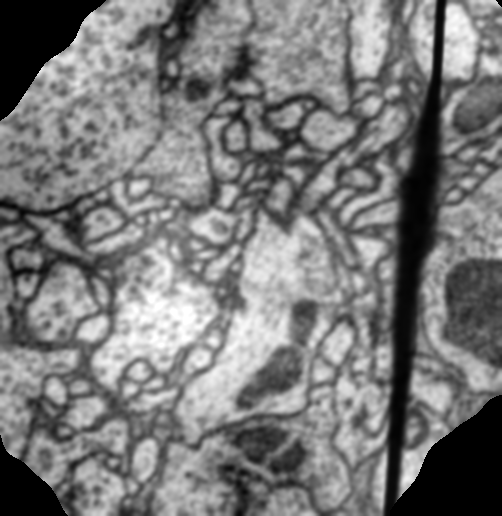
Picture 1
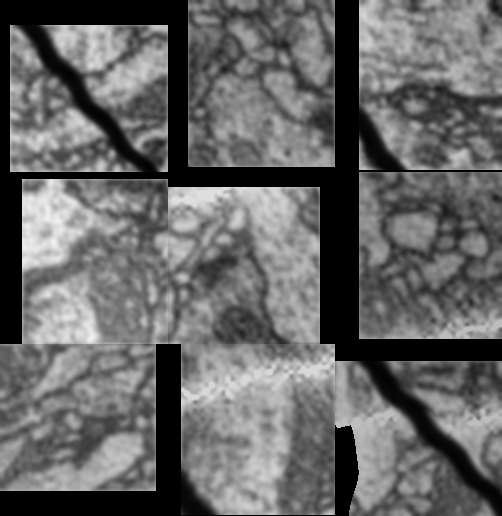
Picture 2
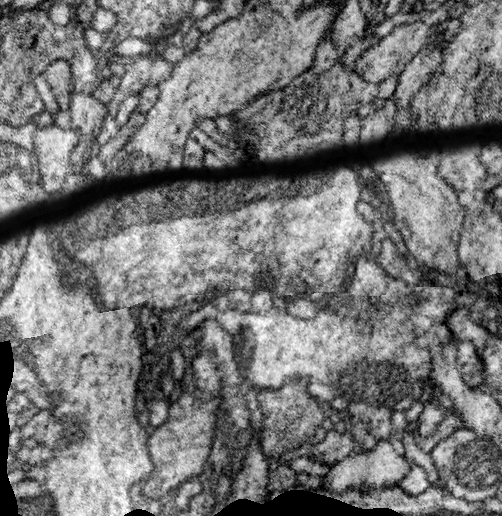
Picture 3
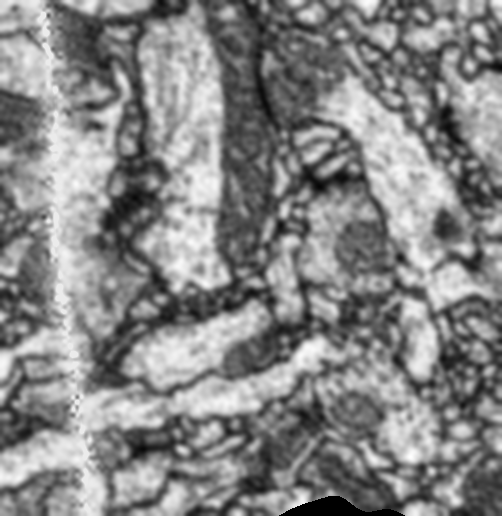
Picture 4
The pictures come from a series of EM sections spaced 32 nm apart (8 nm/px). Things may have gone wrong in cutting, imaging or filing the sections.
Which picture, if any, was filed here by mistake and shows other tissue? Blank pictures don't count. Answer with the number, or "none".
1

